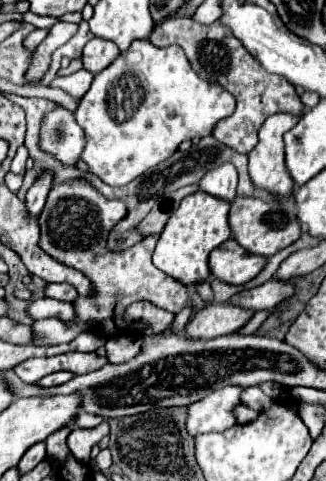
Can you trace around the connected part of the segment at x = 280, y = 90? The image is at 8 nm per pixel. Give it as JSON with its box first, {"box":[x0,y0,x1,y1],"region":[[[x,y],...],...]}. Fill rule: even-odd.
{"box":[150,17,302,153],"region":[[[186,17],[166,19],[158,27],[154,27],[150,41],[156,47],[166,47],[166,45],[174,45],[174,43],[180,45],[184,49],[192,69],[200,77],[220,83],[224,89],[228,89],[234,95],[236,111],[230,117],[226,117],[224,121],[220,121],[212,135],[218,141],[222,141],[224,145],[230,145],[232,149],[236,149],[238,153],[250,153],[256,147],[256,133],[270,115],[278,113],[278,111],[302,115],[302,103],[300,103],[300,97],[298,97],[294,85],[290,81],[286,81],[284,77],[264,71],[262,65],[254,57],[250,57],[250,53],[242,45],[242,41],[238,41],[230,33],[230,29],[226,25],[222,25],[220,21],[202,25],[202,23],[196,23],[194,19],[186,19]]]}

